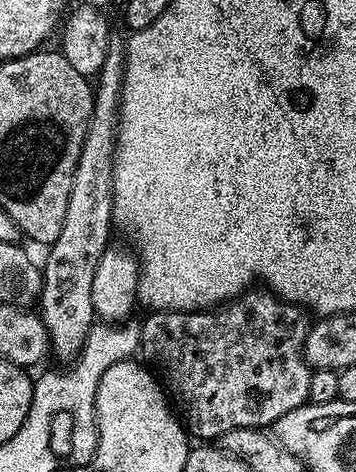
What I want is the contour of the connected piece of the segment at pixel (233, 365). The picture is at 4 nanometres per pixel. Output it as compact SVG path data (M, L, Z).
M246 289L232 300L226 301L220 308L201 308L196 312L153 312L141 325L140 353L145 353L144 361L155 371L166 395L171 399L176 413L183 419L188 433L197 440L217 440L232 430L248 430L250 428L269 428L280 418L287 416L295 408L309 402L311 388L311 367L305 359L305 341L309 336L311 319L304 314L302 307L296 302L289 302L277 297L268 289Z

